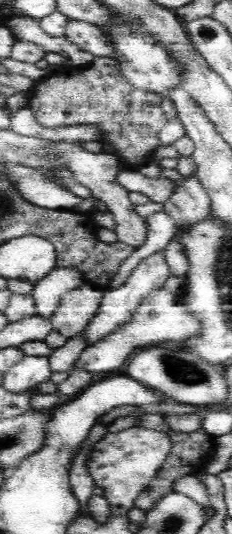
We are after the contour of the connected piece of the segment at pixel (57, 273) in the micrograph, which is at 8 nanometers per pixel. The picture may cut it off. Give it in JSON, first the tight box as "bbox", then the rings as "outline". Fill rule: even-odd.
{"bbox":[31,268,86,319],"outline":[[[56,268],[50,275],[34,284],[31,292],[32,299],[38,307],[38,314],[50,319],[60,301],[60,296],[86,285],[80,270]]]}

